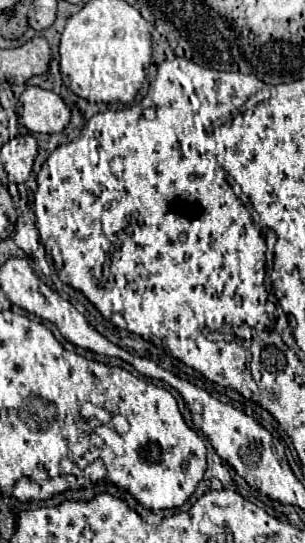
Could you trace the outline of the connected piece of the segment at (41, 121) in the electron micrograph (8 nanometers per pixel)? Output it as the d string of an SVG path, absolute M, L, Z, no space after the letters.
M27 86L19 100L23 104L23 116L19 118L19 122L31 132L41 134L61 132L69 124L71 118L69 108L51 90L39 86Z

